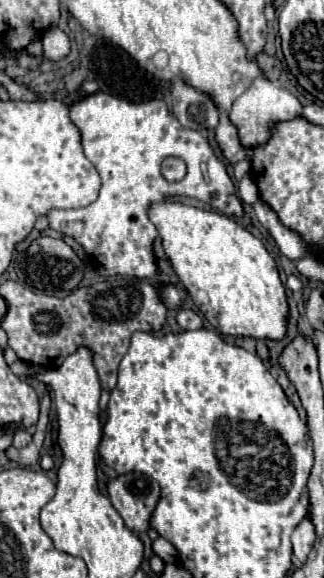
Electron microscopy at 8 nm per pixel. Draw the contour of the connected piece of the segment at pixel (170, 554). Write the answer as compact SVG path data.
M165 538L153 540L153 552L163 560L163 562L173 562L175 560L175 550Z

